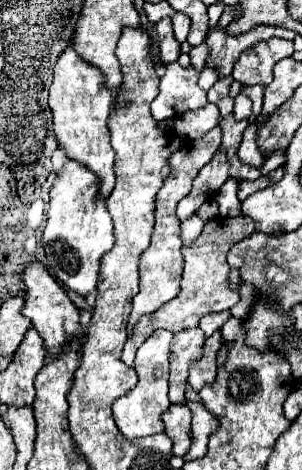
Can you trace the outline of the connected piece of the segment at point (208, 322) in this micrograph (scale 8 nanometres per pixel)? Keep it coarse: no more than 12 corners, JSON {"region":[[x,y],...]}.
{"region":[[207,314],[199,322],[209,338],[225,324],[231,314]]}

